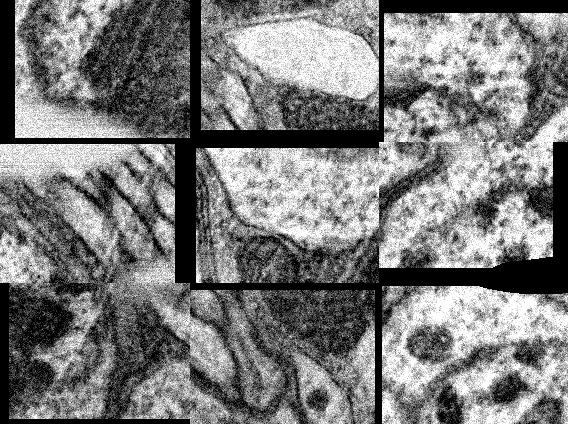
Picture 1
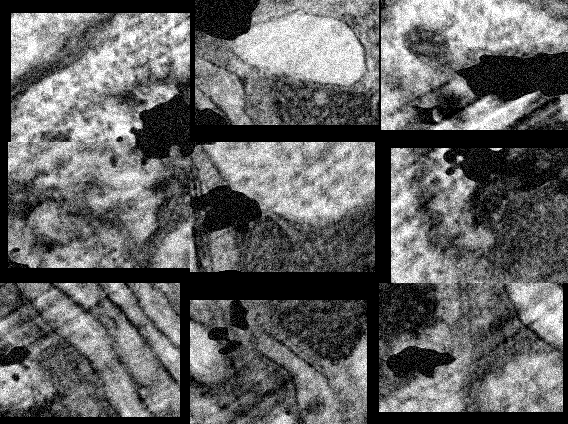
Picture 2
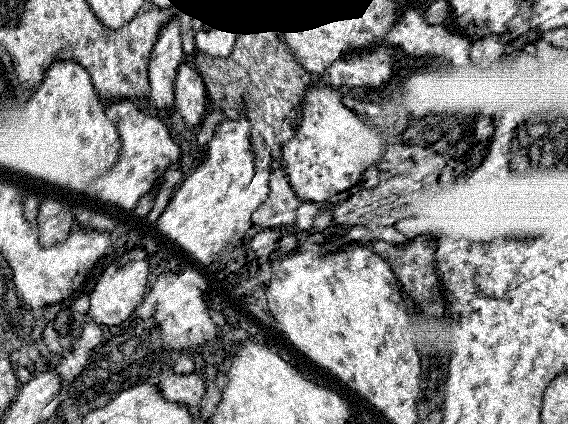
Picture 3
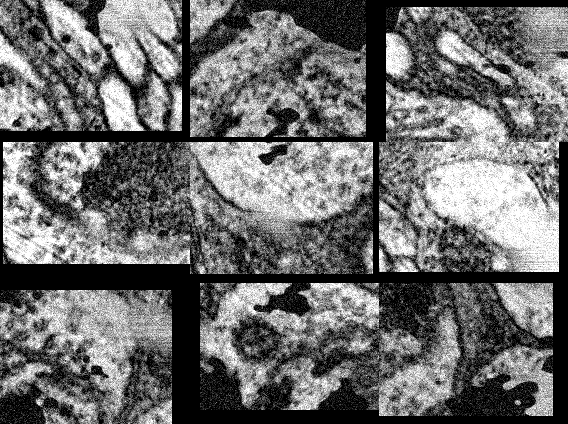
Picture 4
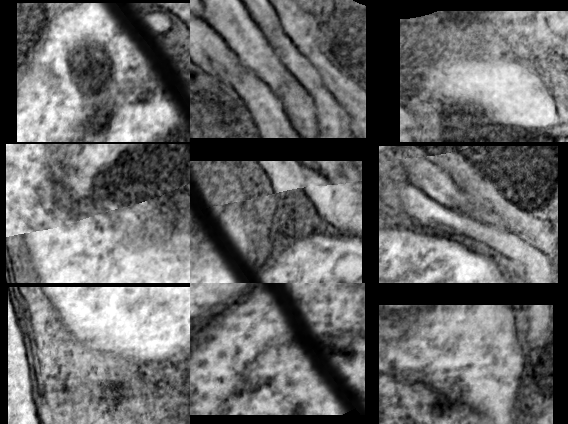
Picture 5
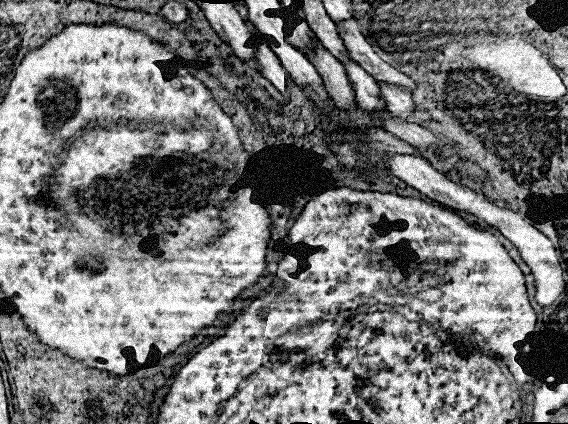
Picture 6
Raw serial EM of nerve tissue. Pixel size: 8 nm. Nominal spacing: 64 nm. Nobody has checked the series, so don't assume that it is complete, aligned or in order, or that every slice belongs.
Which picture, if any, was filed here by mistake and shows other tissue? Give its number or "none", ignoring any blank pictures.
3

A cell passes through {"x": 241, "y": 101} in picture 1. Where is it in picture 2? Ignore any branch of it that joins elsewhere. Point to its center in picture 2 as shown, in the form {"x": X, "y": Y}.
{"x": 222, "y": 87}

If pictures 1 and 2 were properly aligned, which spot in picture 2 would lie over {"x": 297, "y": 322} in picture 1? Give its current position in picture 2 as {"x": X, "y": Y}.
{"x": 296, "y": 330}

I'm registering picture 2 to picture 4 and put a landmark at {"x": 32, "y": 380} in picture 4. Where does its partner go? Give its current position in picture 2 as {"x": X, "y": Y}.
{"x": 58, "y": 219}

